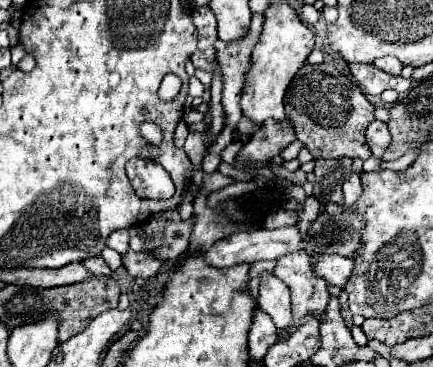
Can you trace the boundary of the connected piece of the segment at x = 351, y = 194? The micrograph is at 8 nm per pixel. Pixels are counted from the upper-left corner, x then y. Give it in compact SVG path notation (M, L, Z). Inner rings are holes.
M355 173L351 174L351 177L343 183L342 191L346 205L355 203L362 194L361 178L358 175Z

